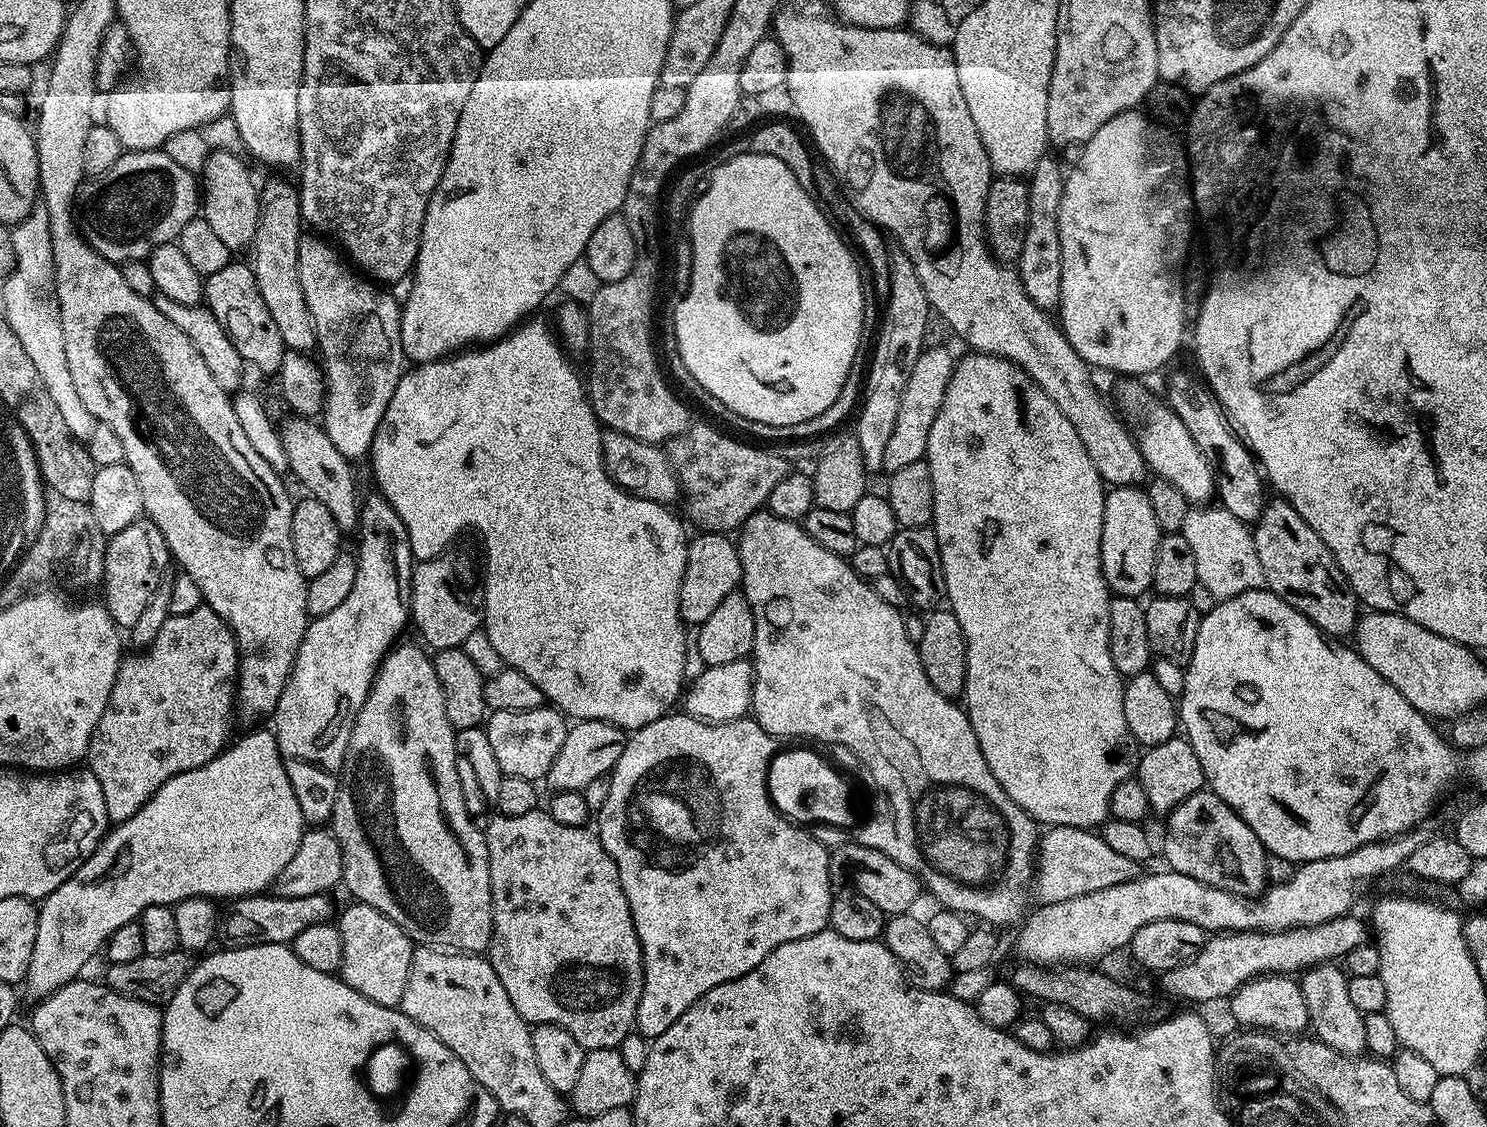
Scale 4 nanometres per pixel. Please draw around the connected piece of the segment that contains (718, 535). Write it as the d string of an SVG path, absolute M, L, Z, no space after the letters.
M701 531L700 536L693 535L688 541L686 554L686 570L682 574L682 590L680 591L680 619L688 626L699 626L714 614L714 610L730 593L741 587L742 566L740 550L732 544L723 532Z

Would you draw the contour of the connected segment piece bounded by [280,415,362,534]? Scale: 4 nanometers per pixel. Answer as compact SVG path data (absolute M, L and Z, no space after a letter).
M293 415L292 420L282 424L280 437L282 446L286 446L286 458L291 475L296 475L304 483L304 488L311 499L322 502L326 510L338 522L341 533L355 533L360 522L360 509L362 507L362 492L356 489L356 476L352 473L353 461L348 460L330 442L330 438L324 433L323 427L315 419Z

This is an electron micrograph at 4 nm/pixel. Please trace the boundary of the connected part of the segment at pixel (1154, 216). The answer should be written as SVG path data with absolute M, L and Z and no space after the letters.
M1140 110L1123 112L1106 126L1098 126L1089 140L1084 141L1079 149L1080 157L1072 169L1067 169L1064 177L1061 206L1058 210L1058 234L1061 242L1062 282L1060 302L1058 305L1058 323L1060 331L1065 338L1078 350L1078 354L1093 369L1105 368L1108 372L1121 372L1124 378L1145 378L1151 372L1159 370L1163 364L1168 364L1176 356L1180 343L1185 343L1184 320L1184 278L1183 270L1188 258L1188 253L1193 247L1192 241L1192 216L1194 220L1194 205L1190 187L1190 161L1186 155L1186 148L1171 136L1165 125L1157 122L1151 115Z

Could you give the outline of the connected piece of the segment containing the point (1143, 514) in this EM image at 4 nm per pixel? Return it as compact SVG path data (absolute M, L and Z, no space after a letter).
M1143 487L1107 489L1102 510L1100 557L1104 577L1115 595L1140 598L1144 591L1152 588L1154 562L1161 535L1158 518L1154 518L1154 509L1151 508L1150 498Z

